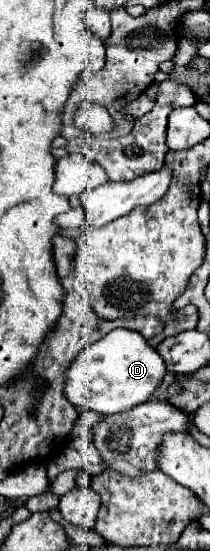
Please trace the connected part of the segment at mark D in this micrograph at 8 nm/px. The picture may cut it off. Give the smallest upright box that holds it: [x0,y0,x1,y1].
[65,329,165,415]

